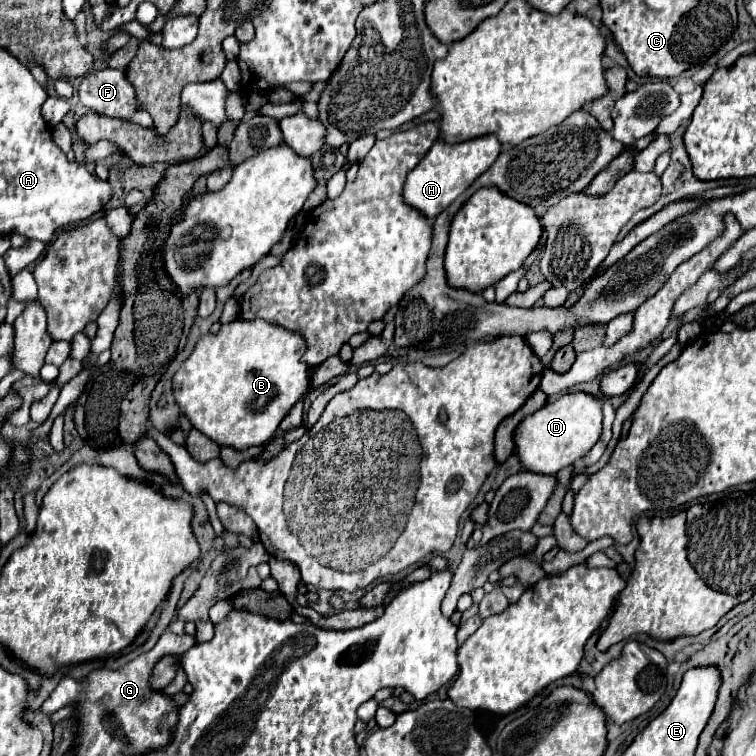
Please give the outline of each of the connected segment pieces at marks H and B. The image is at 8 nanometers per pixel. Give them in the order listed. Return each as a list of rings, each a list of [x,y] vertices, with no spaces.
[[[484,135],[454,145],[448,145],[446,141],[436,141],[432,149],[426,153],[426,157],[408,173],[404,185],[404,201],[420,213],[424,213],[426,217],[434,219],[496,161],[500,149],[502,143],[496,135]]]
[[[240,317],[222,325],[216,335],[208,333],[196,343],[192,355],[174,375],[176,403],[190,419],[192,427],[218,445],[230,445],[240,451],[254,445],[268,445],[274,439],[280,421],[310,389],[310,369],[308,363],[302,361],[304,349],[306,345],[300,333],[280,329],[280,325],[272,325],[270,321]]]

